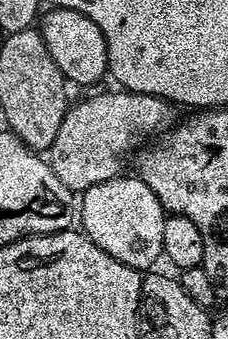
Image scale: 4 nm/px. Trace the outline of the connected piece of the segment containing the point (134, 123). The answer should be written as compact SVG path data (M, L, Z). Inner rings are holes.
M126 90L114 91L107 92L104 96L91 96L80 104L72 103L61 122L61 130L57 130L57 138L53 138L53 146L49 149L51 169L73 193L81 194L89 186L97 186L97 182L105 182L109 178L120 175L124 171L123 159L131 151L132 155L148 138L166 133L176 123L176 109L161 97Z

